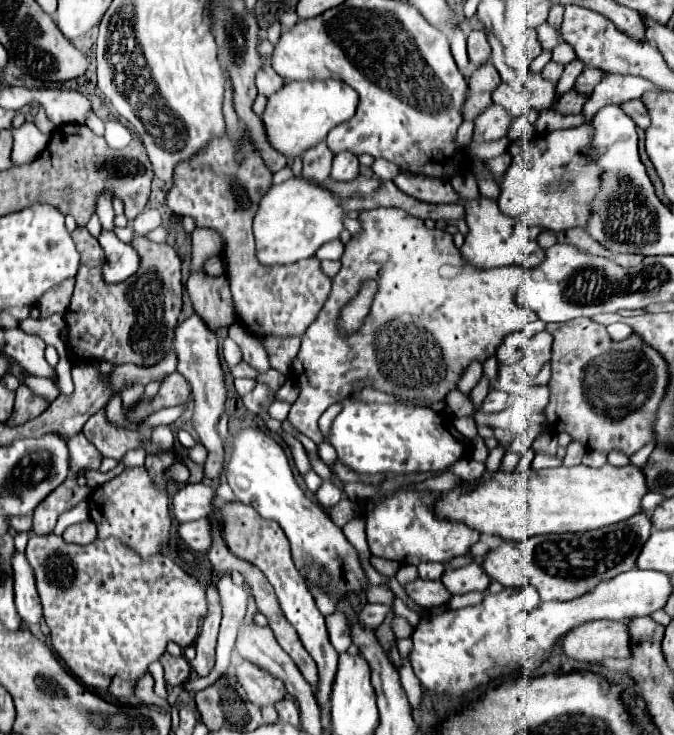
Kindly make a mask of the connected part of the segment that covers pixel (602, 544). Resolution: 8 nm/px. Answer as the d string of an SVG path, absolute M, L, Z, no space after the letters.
M638 513L636 517L630 517L622 521L620 525L610 525L586 533L562 533L562 535L538 535L528 537L526 541L504 541L496 549L492 549L486 555L486 561L482 563L484 571L504 587L522 587L530 585L538 591L542 601L572 601L574 597L582 597L582 593L588 593L594 589L600 581L612 579L618 573L630 571L636 565L636 557L642 551L644 541L650 537L650 519L646 513Z

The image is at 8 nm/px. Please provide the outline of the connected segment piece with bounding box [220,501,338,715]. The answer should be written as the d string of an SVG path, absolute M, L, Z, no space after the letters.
M238 501L224 503L220 507L220 519L222 519L222 537L224 537L224 543L228 545L230 553L234 553L236 557L256 565L266 575L266 579L270 581L270 585L276 591L276 597L278 597L278 603L280 603L280 609L282 609L284 617L296 629L302 645L308 649L308 653L316 661L318 673L320 673L316 699L320 703L322 713L326 715L328 713L330 689L332 689L334 673L336 673L336 667L338 667L338 653L336 653L336 649L332 647L332 643L328 639L328 629L326 629L324 617L318 611L310 589L306 587L306 579L302 577L302 573L296 569L296 565L292 561L288 537L278 527L278 523L260 517L250 505L244 505L244 503L238 503Z

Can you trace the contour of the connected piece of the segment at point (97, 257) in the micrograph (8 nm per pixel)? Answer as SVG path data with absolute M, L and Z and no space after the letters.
M76 227L74 243L80 253L80 269L76 275L74 295L68 307L68 353L72 363L108 359L112 363L154 365L170 349L174 327L182 309L182 271L180 257L168 243L154 243L144 237L134 237L132 247L140 255L138 271L118 285L102 283L104 251L88 229Z

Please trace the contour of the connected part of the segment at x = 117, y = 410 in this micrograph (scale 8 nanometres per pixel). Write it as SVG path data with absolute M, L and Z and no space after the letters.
M112 393L108 403L106 403L106 417L110 423L118 425L118 427L126 427L128 421L124 419L122 415L122 399L120 399L120 393Z

